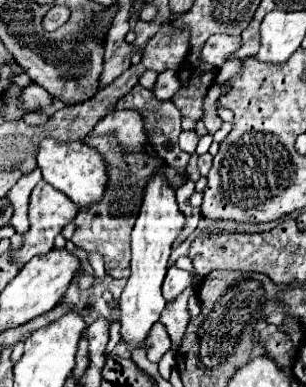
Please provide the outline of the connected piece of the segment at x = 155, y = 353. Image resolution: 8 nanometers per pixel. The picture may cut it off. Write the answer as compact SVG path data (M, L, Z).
M160 321L150 329L146 337L146 349L148 349L148 359L152 363L158 363L160 357L170 349L170 337L166 333L166 327Z

